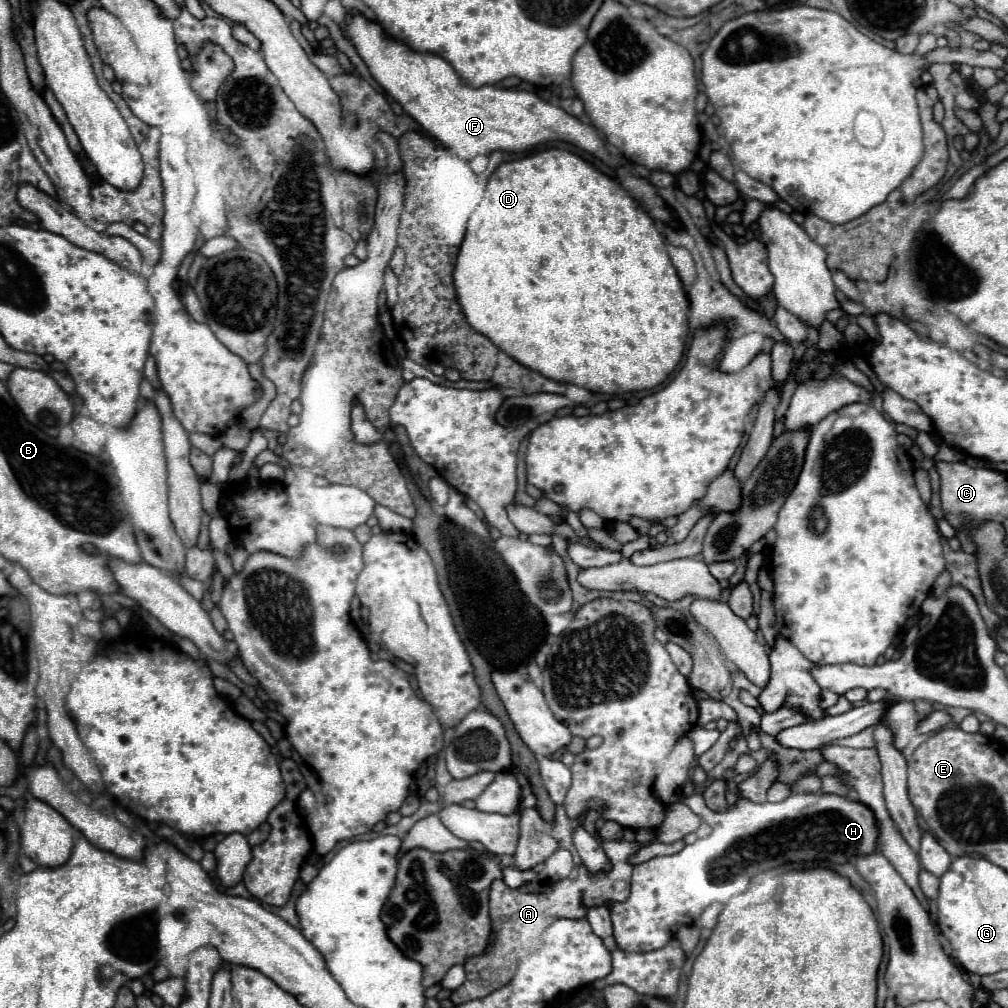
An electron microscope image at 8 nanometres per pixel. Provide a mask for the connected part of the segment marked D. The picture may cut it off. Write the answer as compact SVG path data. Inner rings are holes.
M550 147L550 149L544 149L544 151L534 151L534 152L531 152L531 153L529 153L529 154L527 154L527 155L524 155L524 156L521 156L521 157L520 157L520 158L518 158L518 159L514 159L514 161L504 161L504 163L500 163L500 165L498 165L498 167L494 167L494 170L495 170L495 168L496 168L496 171L494 171L494 173L486 173L486 171L488 171L488 168L486 168L486 170L485 170L485 178L484 178L484 176L483 176L483 177L481 177L481 179L478 179L478 183L480 183L480 187L482 187L482 189L483 189L483 186L486 186L486 191L484 191L484 199L482 199L482 203L480 203L480 205L478 205L478 207L476 207L476 211L474 211L474 213L472 213L472 217L470 217L470 221L468 221L468 229L466 229L466 237L464 237L464 240L463 240L463 242L462 242L462 244L461 244L461 247L460 247L460 251L458 251L458 259L456 259L456 267L454 267L454 289L456 289L456 299L458 299L458 303L460 303L460 307L462 307L462 311L464 311L464 315L466 315L466 321L468 321L468 323L470 323L470 325L472 325L472 327L474 327L474 329L476 329L476 331L478 331L478 333L482 333L482 335L486 335L486 337L488 337L488 339L490 339L490 341L492 341L492 343L494 343L494 345L496 345L496 347L500 347L500 349L502 349L502 351L506 351L506 353L508 353L508 355L510 355L510 357L512 357L512 359L516 359L516 361L518 361L518 363L522 363L522 365L524 365L524 367L530 367L530 369L534 369L534 371L540 371L540 373L542 373L542 375L546 375L546 377L550 377L550 379L554 379L554 381L560 381L560 383L574 383L574 385L580 385L580 387L584 387L584 389L588 389L588 391L596 391L596 393L612 393L612 395L614 395L614 393L628 393L628 391L644 391L644 389L654 389L654 387L658 387L658 386L660 386L660 383L664 383L664 381L666 381L666 379L667 379L667 378L668 378L668 377L669 377L669 375L670 375L670 373L672 373L672 372L673 372L673 371L674 371L674 370L675 370L675 369L676 369L676 365L678 365L678 363L680 363L680 359L682 359L682 353L684 353L684 345L686 345L686 341L684 341L684 339L686 339L686 337L688 337L688 299L686 299L686 293L684 293L684 285L682 285L682 281L680 281L680 277L678 277L678 273L676 273L676 269L674 269L674 265L672 265L672 261L670 261L670 257L668 257L668 251L664 251L664 249L666 249L666 241L664 241L664 237L662 237L662 235L660 235L660 231L658 231L658 229L656 229L656 223L654 223L654 219L652 219L652 217L650 217L650 213L648 213L648 211L646 211L646 209L644 209L644 207L642 207L642 203L638 203L638 201L636 201L636 199L634 199L634 197L630 197L630 193L628 193L628 191L626 191L626 189L624 189L624 187L622 187L622 185L620 185L620 183L618 183L618 181L616 181L616 179L612 179L612 177L608 177L608 175L604 175L604 173L602 173L602 171L598 171L598 169L596 169L596 167L594 167L594 165L590 165L590 163L588 163L588 161L584 161L584 159L582 159L582 157L580 157L580 155L576 155L576 153L572 153L572 152L570 152L570 151L566 151L566 149L558 149L558 147Z

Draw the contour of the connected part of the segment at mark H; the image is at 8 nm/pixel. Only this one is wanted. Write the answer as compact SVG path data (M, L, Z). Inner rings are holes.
M694 793L694 795L690 795L690 797L684 797L682 803L686 803L694 813L706 813L706 823L712 825L712 833L710 833L708 837L704 837L704 839L698 839L698 841L692 843L692 845L686 845L686 847L684 847L680 853L676 853L676 855L654 857L654 859L644 861L644 863L640 863L640 865L634 867L634 877L632 877L634 881L632 881L630 897L628 897L624 903L612 903L612 905L610 905L610 915L612 915L612 925L614 925L614 937L616 937L616 943L618 943L618 947L620 947L622 951L646 953L646 951L662 949L662 947L674 937L674 933L678 931L676 925L692 925L692 923L698 921L698 917L702 915L702 911L704 911L708 905L712 905L712 903L726 903L726 901L730 899L730 895L734 895L734 891L730 891L732 879L736 879L740 873L744 873L744 869L746 869L748 865L752 865L752 863L760 863L762 867L776 867L776 865L782 865L782 863L786 863L786 861L814 861L814 859L818 859L818 861L828 859L828 861L832 861L832 863L846 863L846 861L850 861L850 859L854 859L854 857L858 857L858 855L866 855L866 853L876 851L878 829L876 829L872 811L870 811L866 805L858 803L858 801L848 799L848 797L840 797L840 795L814 795L814 793L804 793L804 795L790 795L788 799L784 799L784 801L780 801L780 803L768 803L768 801L766 801L766 803L752 803L752 801L748 801L748 799L738 799L734 807L728 807L726 813L714 813L714 811L710 811L710 809L706 807L706 803L704 803L704 799L702 799L700 793Z

